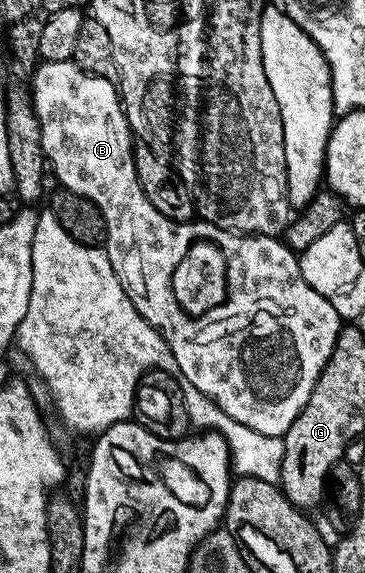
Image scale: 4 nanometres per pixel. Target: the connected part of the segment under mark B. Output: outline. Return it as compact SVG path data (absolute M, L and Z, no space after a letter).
M74 60L70 61L43 61L36 68L29 81L31 91L31 102L35 104L35 114L41 125L41 147L46 164L55 172L58 184L62 188L87 197L100 209L107 224L107 239L105 252L121 287L125 287L125 295L137 307L137 311L146 319L155 330L165 339L173 359L177 359L179 368L178 376L196 385L197 390L203 392L209 399L220 405L221 411L232 421L244 424L253 431L262 435L282 437L289 431L293 419L305 407L329 355L333 355L333 347L337 343L337 335L341 328L341 319L327 300L301 275L299 258L296 250L291 249L279 237L256 237L254 235L240 235L230 233L227 229L218 229L215 225L209 225L202 219L194 219L189 222L173 222L161 215L153 204L149 203L145 191L141 189L138 182L137 171L134 167L134 155L132 153L133 134L131 125L127 122L127 115L123 112L123 102L117 92L115 81L104 77L94 77L92 73L84 73Z

